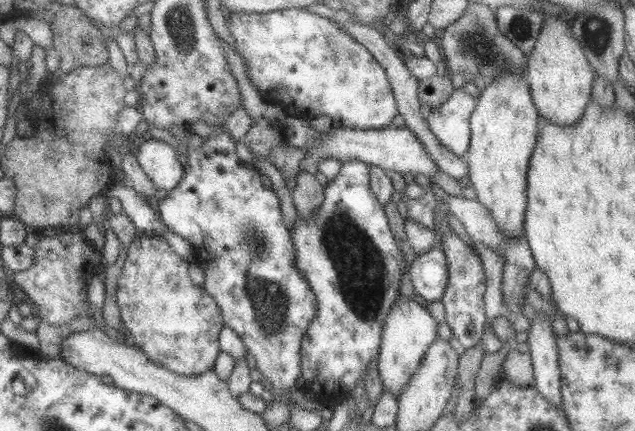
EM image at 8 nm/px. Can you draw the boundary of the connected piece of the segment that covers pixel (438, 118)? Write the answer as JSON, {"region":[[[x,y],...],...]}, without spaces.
{"region":[[[463,88],[454,89],[442,106],[425,116],[440,144],[458,157],[465,157],[470,147],[470,116],[476,102],[477,99]]]}

